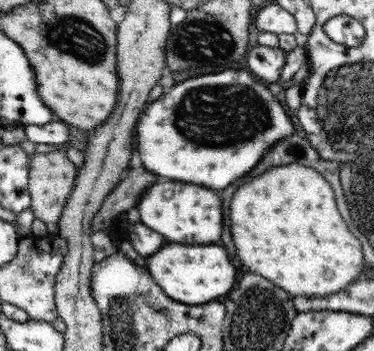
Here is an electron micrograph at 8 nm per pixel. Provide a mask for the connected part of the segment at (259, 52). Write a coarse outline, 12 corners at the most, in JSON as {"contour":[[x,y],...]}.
{"contour":[[254,45],[247,66],[272,86],[281,78],[287,53]]}

